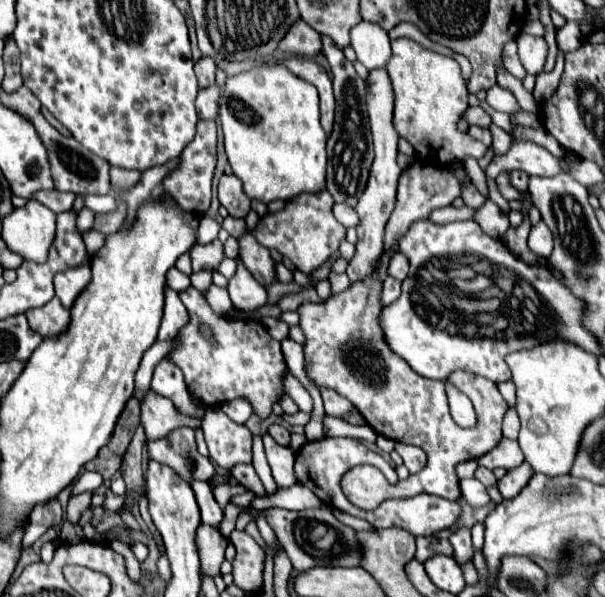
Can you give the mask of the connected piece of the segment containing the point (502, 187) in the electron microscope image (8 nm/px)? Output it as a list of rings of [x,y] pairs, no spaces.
[[[504,172],[503,174],[500,174],[496,178],[496,183],[498,186],[498,189],[501,193],[501,195],[507,200],[518,200],[522,198],[522,193],[519,193],[519,191],[513,186],[511,186],[509,182],[509,173]]]

